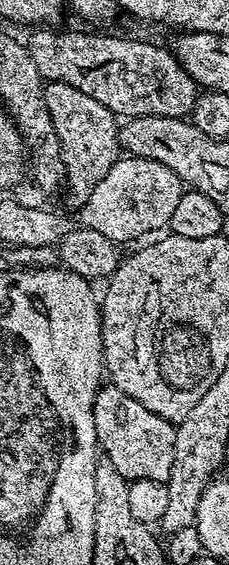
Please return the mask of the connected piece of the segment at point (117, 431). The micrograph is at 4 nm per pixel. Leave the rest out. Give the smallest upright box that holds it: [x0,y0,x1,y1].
[94,385,176,481]

